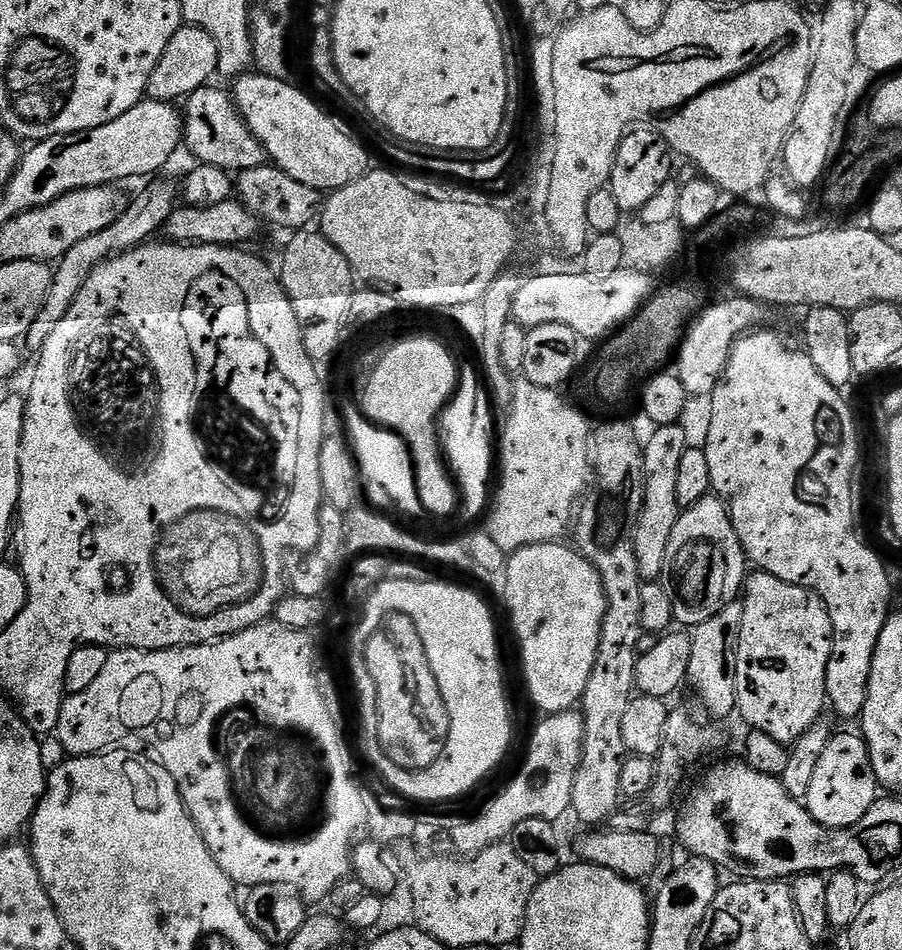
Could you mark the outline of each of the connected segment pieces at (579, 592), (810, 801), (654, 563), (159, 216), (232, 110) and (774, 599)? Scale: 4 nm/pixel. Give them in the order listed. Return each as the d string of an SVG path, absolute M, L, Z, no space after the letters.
M553 542L550 544L535 544L519 548L507 557L506 567L502 573L504 579L504 600L508 603L508 616L512 619L512 628L516 631L516 640L520 643L520 660L524 663L524 680L528 683L528 692L532 700L541 708L541 713L551 714L554 712L567 712L575 709L584 699L586 682L590 682L590 670L594 670L594 658L598 658L598 642L602 634L602 622L608 609L606 594L602 586L602 578L596 567L584 557L575 547L564 545L564 542Z
M844 732L841 736L833 735L829 739L826 750L822 750L822 759L818 762L818 767L814 769L814 778L810 781L810 790L806 797L806 807L808 812L814 819L817 820L822 826L830 826L831 828L849 828L854 826L860 819L866 814L866 810L870 810L870 806L875 804L878 799L878 793L876 793L876 788L878 789L878 781L876 775L874 774L874 766L870 762L870 754L868 753L868 743L864 741L863 735L856 734L856 736L851 736L850 733Z
M679 423L661 424L649 440L643 441L644 449L644 501L638 514L638 526L634 530L634 555L638 558L638 574L641 581L659 581L664 575L666 546L670 546L670 534L678 522L681 509L678 506L678 462L690 446L686 433Z
M163 176L149 179L145 183L148 185L136 197L134 195L131 197L127 210L117 220L110 222L110 226L106 226L106 230L98 230L98 234L90 234L90 238L82 238L82 242L78 242L76 245L70 246L70 250L66 250L64 257L55 265L50 290L46 294L46 302L42 306L42 310L38 314L38 318L34 318L30 330L22 338L25 345L28 343L32 350L39 349L40 345L46 342L46 338L50 338L50 334L54 334L54 326L58 326L58 322L62 322L62 318L66 318L66 310L70 310L74 298L78 296L78 290L82 290L86 278L90 278L90 274L99 264L103 264L113 254L139 248L141 244L151 241L155 237L152 236L155 232L157 235L163 229L166 218L170 218L170 214L178 207L177 181L175 184L170 177Z
M205 86L194 90L186 98L182 108L184 117L183 143L197 157L199 163L218 166L229 174L239 174L246 170L254 170L266 162L266 153L258 138L248 129L244 115L236 109L236 101L220 88Z
M759 570L753 571L745 579L742 589L742 626L740 627L740 637L736 643L736 712L749 725L749 729L764 734L770 734L770 738L774 738L778 742L782 742L786 746L795 744L798 738L802 738L802 734L806 734L809 729L815 727L819 720L820 711L826 708L826 662L830 662L830 654L832 653L832 623L830 622L830 614L826 610L823 602L817 598L810 590L806 590L802 586L794 586L790 582L782 582L782 578L774 578L769 572Z

